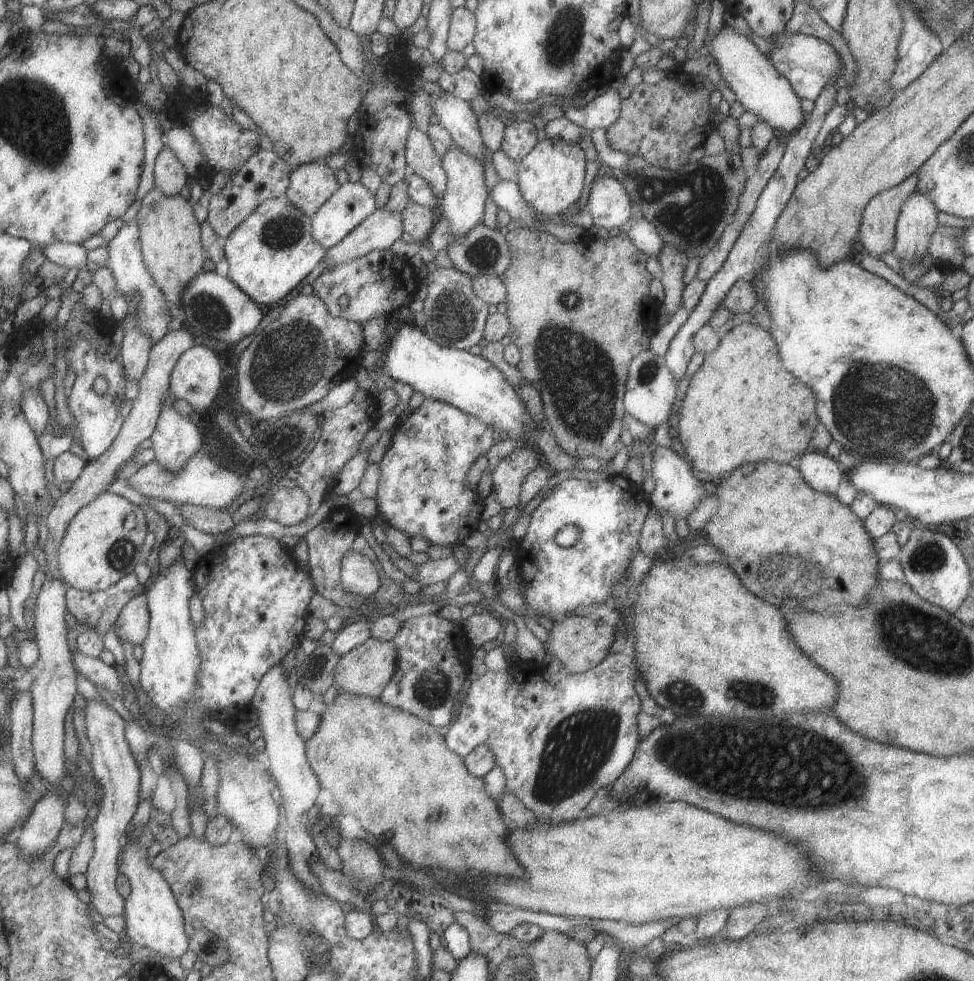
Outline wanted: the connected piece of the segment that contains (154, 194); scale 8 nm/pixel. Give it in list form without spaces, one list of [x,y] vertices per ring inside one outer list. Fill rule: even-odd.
[[[154,186],[145,194],[141,194],[140,208],[135,218],[142,261],[153,282],[171,306],[172,315],[180,316],[180,294],[187,282],[201,273],[205,260],[200,241],[200,223],[193,214],[192,204],[180,195],[165,196]]]

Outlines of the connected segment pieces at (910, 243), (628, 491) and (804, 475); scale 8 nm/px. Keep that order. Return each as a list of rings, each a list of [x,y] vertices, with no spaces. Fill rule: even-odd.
[[[913,191],[902,203],[896,220],[892,254],[901,261],[913,263],[928,252],[938,211],[919,191]]]
[[[623,474],[595,480],[569,477],[556,484],[553,493],[532,510],[528,529],[518,540],[513,554],[527,608],[531,608],[537,614],[544,614],[555,622],[567,617],[565,612],[579,605],[611,603],[609,597],[611,584],[622,575],[629,564],[629,559],[632,560],[638,551],[638,534],[650,506],[649,496],[642,487]],[[566,524],[577,526],[580,538],[572,546],[563,548],[558,546],[553,538],[557,530]]]
[[[805,452],[794,461],[794,465],[801,473],[801,478],[822,493],[834,494],[843,478],[836,459],[825,452]]]

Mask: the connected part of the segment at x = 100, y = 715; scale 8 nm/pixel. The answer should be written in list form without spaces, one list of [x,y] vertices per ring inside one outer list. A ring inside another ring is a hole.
[[[87,699],[84,708],[84,727],[86,737],[91,744],[91,768],[94,780],[98,783],[102,795],[99,810],[92,823],[94,851],[84,872],[86,878],[85,896],[90,910],[95,910],[102,917],[119,917],[124,898],[119,896],[115,879],[119,874],[117,857],[122,847],[123,833],[129,820],[135,814],[139,786],[139,769],[131,756],[131,751],[123,737],[124,720],[104,701]]]

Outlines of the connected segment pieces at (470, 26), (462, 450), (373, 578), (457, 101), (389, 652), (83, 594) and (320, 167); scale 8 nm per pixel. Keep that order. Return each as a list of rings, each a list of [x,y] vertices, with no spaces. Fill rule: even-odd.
[[[456,7],[451,11],[450,25],[446,45],[448,50],[461,51],[472,42],[476,31],[474,11],[464,7]]]
[[[431,397],[423,399],[421,406],[411,411],[409,416],[402,421],[401,424],[396,424],[391,428],[393,430],[393,440],[391,447],[383,454],[381,461],[378,463],[380,470],[378,483],[376,487],[375,497],[377,518],[382,524],[389,525],[397,530],[400,530],[407,538],[410,536],[422,536],[429,542],[430,545],[439,544],[439,546],[450,546],[459,545],[464,541],[469,533],[473,533],[477,524],[480,520],[480,514],[483,507],[483,499],[477,496],[475,490],[471,491],[464,482],[464,474],[467,469],[473,464],[474,460],[477,460],[479,456],[485,455],[490,450],[491,445],[494,443],[496,436],[494,428],[486,425],[483,421],[480,421],[477,417],[465,414],[462,410],[455,408],[453,405],[435,400]]]
[[[345,551],[340,558],[340,585],[347,593],[368,597],[378,589],[379,572],[364,554]]]
[[[447,91],[435,98],[429,96],[432,113],[437,115],[440,125],[447,130],[452,142],[483,165],[485,146],[478,129],[478,118],[469,103]]]
[[[369,637],[359,646],[340,656],[334,670],[333,687],[337,691],[379,699],[379,695],[396,669],[396,646],[392,640],[380,641]]]
[[[131,572],[102,591],[80,591],[67,587],[64,597],[66,610],[73,616],[76,624],[83,624],[101,636],[114,626],[118,611],[131,597],[143,594],[143,585]]]
[[[321,160],[294,166],[284,195],[296,209],[313,215],[340,185],[335,172]]]

